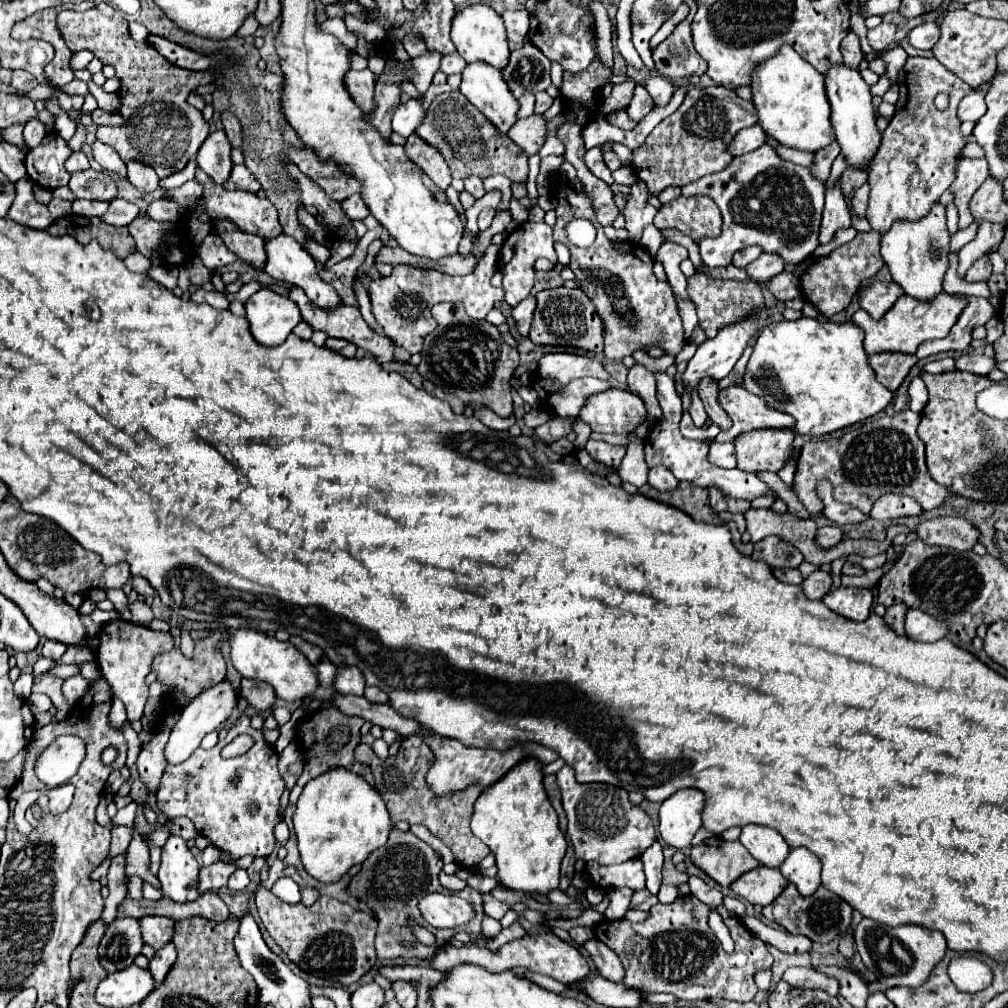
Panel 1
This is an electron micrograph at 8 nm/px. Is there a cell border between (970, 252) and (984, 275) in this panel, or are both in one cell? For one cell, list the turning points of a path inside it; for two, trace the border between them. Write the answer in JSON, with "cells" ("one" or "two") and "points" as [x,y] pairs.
{"cells":"two","points":[[964,277],[979,258],[987,255]]}

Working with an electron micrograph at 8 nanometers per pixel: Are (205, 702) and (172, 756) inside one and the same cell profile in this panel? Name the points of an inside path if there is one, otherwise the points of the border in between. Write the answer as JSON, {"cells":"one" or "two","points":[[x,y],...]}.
{"cells":"one","points":[[198,724]]}

